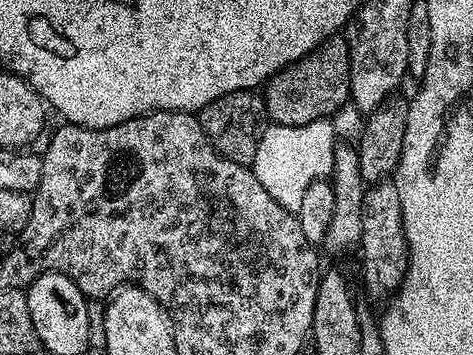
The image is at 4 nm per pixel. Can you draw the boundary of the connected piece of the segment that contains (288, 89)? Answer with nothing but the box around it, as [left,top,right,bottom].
[277,36,351,126]

